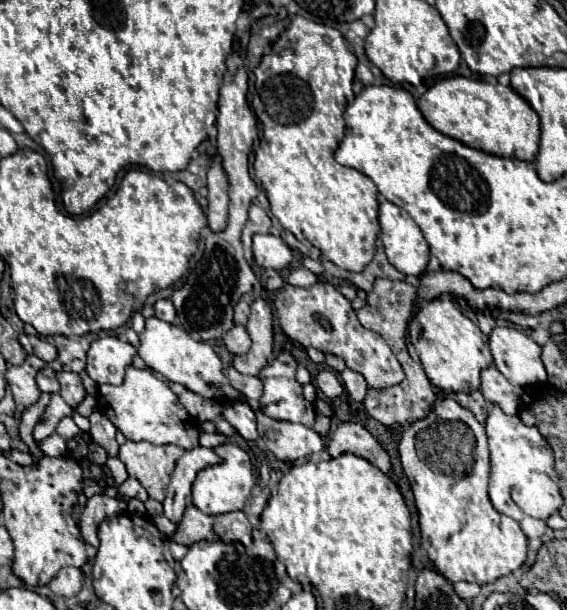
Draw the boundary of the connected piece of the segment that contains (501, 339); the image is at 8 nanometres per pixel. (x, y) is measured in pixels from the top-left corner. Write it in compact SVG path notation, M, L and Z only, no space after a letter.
M497 326L489 336L495 368L513 384L529 386L547 382L541 346L511 326Z

